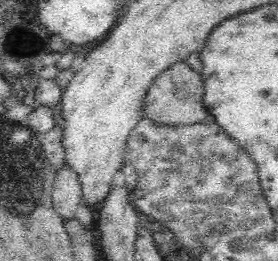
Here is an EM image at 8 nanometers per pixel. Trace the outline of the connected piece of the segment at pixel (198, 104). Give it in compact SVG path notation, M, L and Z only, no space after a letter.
M175 62L165 68L149 86L141 108L144 116L157 124L197 124L208 115L204 105L204 85L199 72L186 62Z

